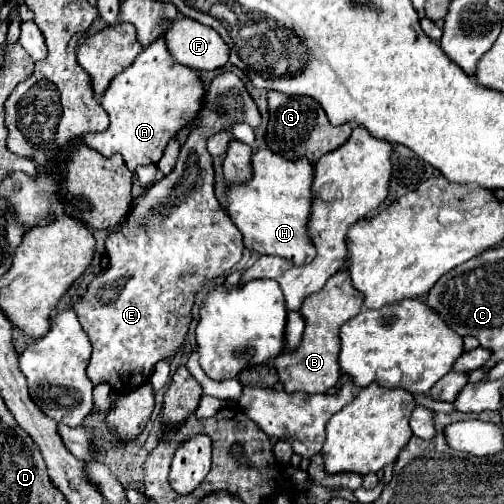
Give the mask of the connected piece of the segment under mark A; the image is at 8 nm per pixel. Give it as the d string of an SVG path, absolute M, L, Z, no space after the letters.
M162 38L146 46L136 60L106 88L102 94L102 108L110 116L110 126L104 132L84 134L78 140L92 150L98 150L102 156L122 154L128 158L128 170L136 172L138 166L158 164L166 144L178 134L178 130L194 120L200 98L204 94L198 74L172 60Z

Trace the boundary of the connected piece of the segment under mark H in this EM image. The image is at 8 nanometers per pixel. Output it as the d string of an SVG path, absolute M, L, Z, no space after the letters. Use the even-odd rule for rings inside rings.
M262 148L252 156L254 176L246 184L228 186L228 214L242 232L244 246L258 254L272 254L292 260L294 264L310 264L316 256L316 246L308 234L310 208L314 202L312 180L314 166L308 158L286 160L270 148Z

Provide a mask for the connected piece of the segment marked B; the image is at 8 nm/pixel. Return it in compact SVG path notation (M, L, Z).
M346 268L336 272L320 292L310 294L304 300L304 304L300 308L300 314L306 320L306 330L304 330L304 336L302 336L302 344L294 352L280 354L274 360L278 378L284 384L286 392L320 394L320 392L326 392L326 390L334 388L340 382L340 378L342 378L342 370L340 370L340 364L338 364L340 328L342 328L344 322L354 318L362 310L362 306L364 306L364 296L352 286L350 272Z

